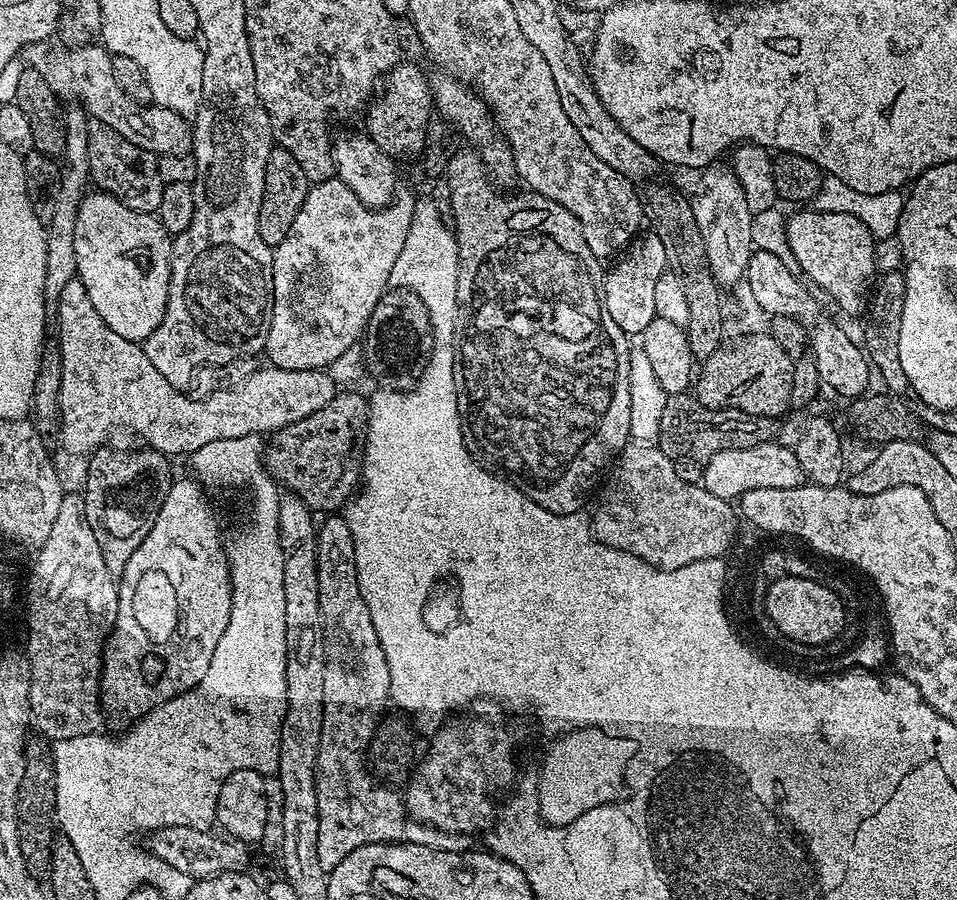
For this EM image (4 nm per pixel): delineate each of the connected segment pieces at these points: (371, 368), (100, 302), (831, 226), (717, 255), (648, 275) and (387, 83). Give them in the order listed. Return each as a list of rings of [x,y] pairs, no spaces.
[[[393,287],[374,306],[368,327],[362,337],[362,351],[366,357],[366,372],[377,380],[381,389],[390,392],[411,392],[419,385],[432,353],[434,338],[428,308],[409,288]]]
[[[92,190],[80,201],[74,226],[74,250],[80,260],[79,279],[94,302],[94,310],[102,314],[102,322],[122,334],[122,338],[143,342],[158,330],[166,314],[166,304],[170,294],[170,276],[172,274],[173,237],[162,226],[162,222],[151,212],[130,210],[118,202],[118,198],[109,192]]]
[[[796,210],[796,211],[793,211],[793,212],[796,212],[793,214],[793,216],[789,215],[787,217],[787,228],[788,228],[788,238],[789,238],[790,249],[792,249],[792,251],[794,252],[794,257],[797,258],[798,260],[798,266],[800,267],[801,273],[803,273],[803,275],[807,277],[807,279],[811,281],[813,285],[815,285],[814,283],[816,283],[817,286],[820,287],[821,290],[824,291],[825,294],[828,295],[829,298],[832,299],[833,302],[836,303],[837,306],[840,307],[841,310],[844,311],[846,315],[856,316],[859,314],[859,312],[861,315],[861,313],[865,311],[866,305],[872,294],[872,289],[878,279],[878,273],[876,271],[877,239],[873,237],[870,230],[868,230],[866,226],[864,226],[862,222],[859,221],[859,218],[855,217],[852,214],[824,213],[817,210],[809,210],[810,212],[804,212],[804,211],[808,211],[808,210]]]
[[[709,166],[699,173],[696,193],[691,193],[690,199],[694,222],[698,222],[698,230],[702,230],[702,238],[706,242],[712,276],[717,284],[728,289],[744,280],[744,271],[754,251],[750,236],[753,212],[750,206],[746,206],[746,198],[742,198],[742,186],[731,167],[716,167],[720,166]]]
[[[651,234],[637,235],[616,262],[617,264],[612,269],[609,267],[604,274],[604,305],[610,318],[618,322],[621,330],[628,333],[629,337],[636,338],[657,317],[654,310],[654,290],[658,278],[662,278],[662,274],[669,271],[662,238]]]
[[[401,62],[395,68],[391,68],[383,77],[382,91],[367,105],[367,108],[366,135],[375,144],[382,145],[385,154],[399,158],[399,156],[419,157],[423,153],[428,133],[425,122],[434,116],[434,88],[433,85],[428,85],[428,80],[418,65]]]

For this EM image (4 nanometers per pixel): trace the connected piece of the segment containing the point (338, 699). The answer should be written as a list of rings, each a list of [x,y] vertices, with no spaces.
[[[332,514],[327,517],[325,524],[319,525],[316,533],[316,562],[318,565],[318,590],[320,591],[320,611],[328,614],[333,612],[332,620],[336,623],[336,628],[340,631],[341,640],[348,644],[344,653],[341,654],[340,660],[336,658],[329,659],[326,666],[326,694],[324,695],[324,709],[322,710],[322,734],[318,742],[318,758],[316,759],[316,797],[318,798],[318,862],[322,864],[322,870],[331,873],[334,866],[338,866],[338,862],[342,862],[342,858],[346,858],[346,854],[350,854],[350,850],[358,850],[358,846],[370,846],[371,844],[395,844],[403,841],[404,836],[404,820],[406,821],[406,813],[404,811],[404,797],[395,787],[389,786],[376,779],[370,771],[368,763],[368,744],[372,741],[372,735],[376,733],[376,726],[380,723],[385,715],[384,707],[390,704],[390,666],[386,666],[386,654],[382,654],[382,646],[380,645],[380,635],[374,630],[374,622],[372,621],[372,611],[366,606],[362,589],[358,586],[358,574],[356,573],[356,551],[354,550],[354,542],[350,530],[344,525],[343,515]]]

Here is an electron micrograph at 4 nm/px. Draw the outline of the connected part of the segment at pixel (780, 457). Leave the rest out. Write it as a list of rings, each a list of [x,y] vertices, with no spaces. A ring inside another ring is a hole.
[[[767,442],[745,449],[722,450],[715,454],[704,465],[702,487],[710,490],[710,494],[718,494],[718,498],[732,502],[746,494],[746,490],[786,490],[805,483],[805,480],[795,451],[775,442]]]

